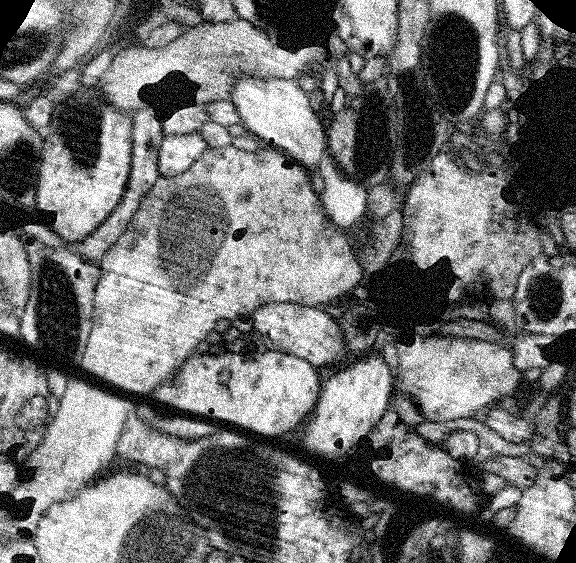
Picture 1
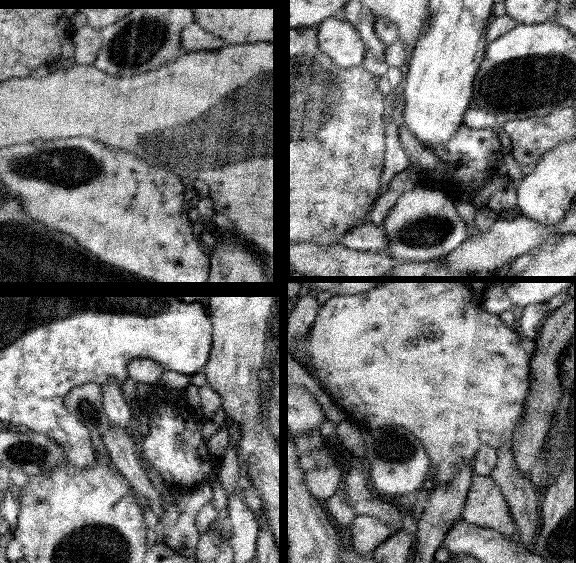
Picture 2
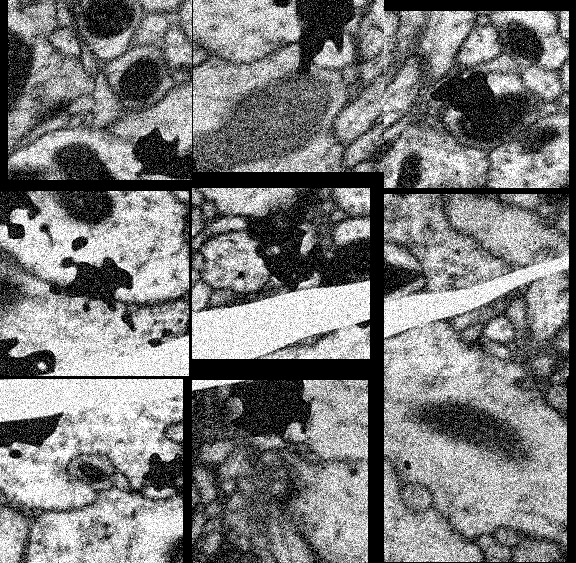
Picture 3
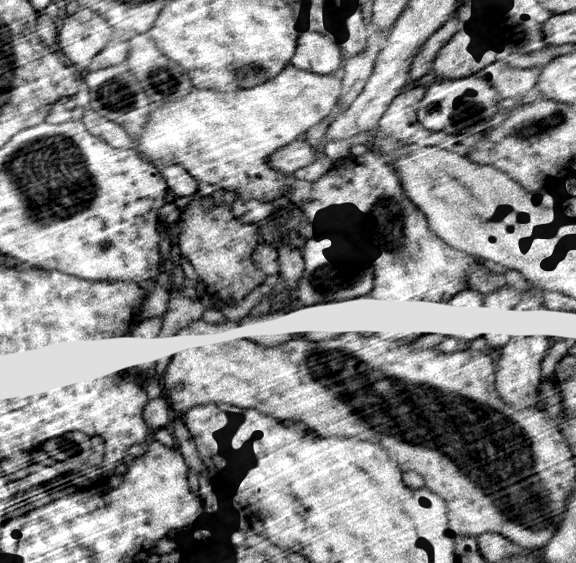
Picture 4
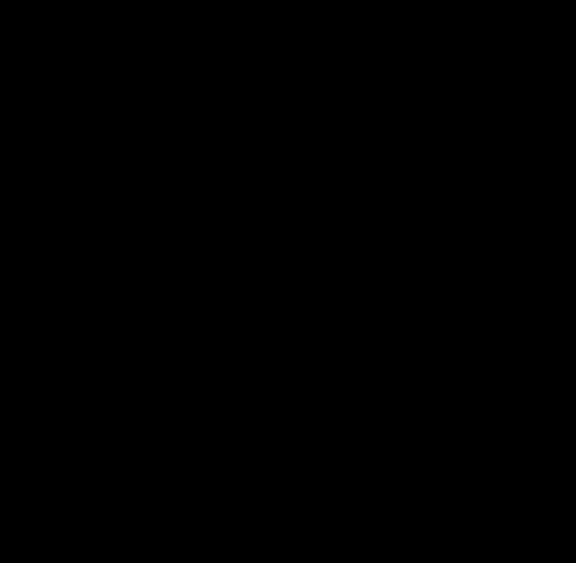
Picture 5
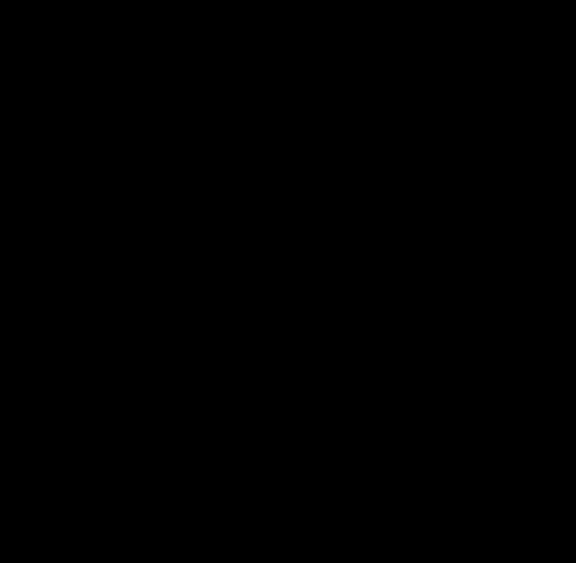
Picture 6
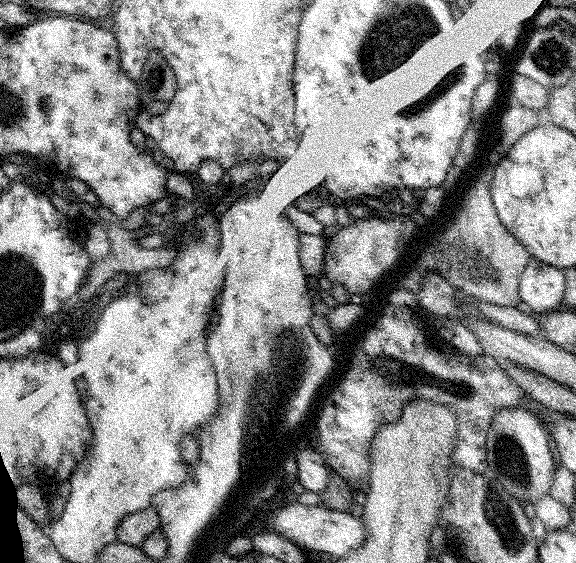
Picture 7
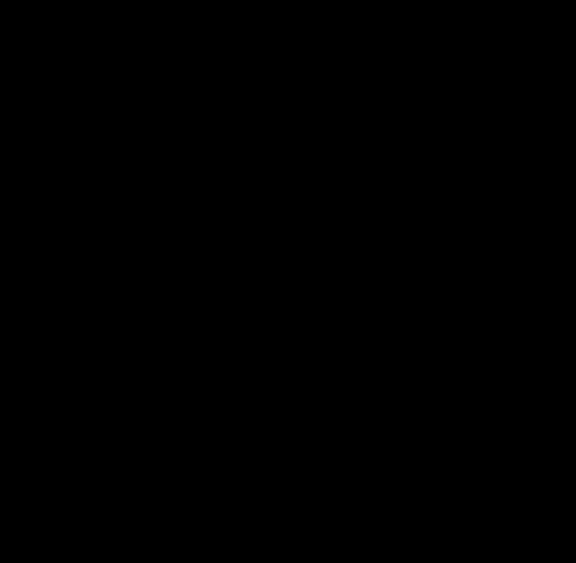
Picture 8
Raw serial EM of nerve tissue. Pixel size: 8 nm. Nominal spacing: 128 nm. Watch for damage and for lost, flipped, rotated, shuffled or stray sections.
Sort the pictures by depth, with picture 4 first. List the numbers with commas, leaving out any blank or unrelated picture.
4, 7, 3, 2, 1

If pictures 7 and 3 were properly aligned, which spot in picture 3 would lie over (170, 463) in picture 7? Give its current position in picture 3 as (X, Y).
(438, 512)

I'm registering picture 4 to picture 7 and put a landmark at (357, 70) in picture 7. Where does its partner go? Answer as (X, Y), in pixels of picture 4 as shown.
(80, 216)

